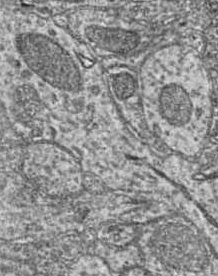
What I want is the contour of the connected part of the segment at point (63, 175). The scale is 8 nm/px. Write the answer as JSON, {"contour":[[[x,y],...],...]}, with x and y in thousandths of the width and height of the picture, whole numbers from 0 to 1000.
{"contour":[[[234,514],[115,522],[92,623],[193,703],[234,717],[312,717],[385,688],[385,627],[362,591],[307,543]]]}

